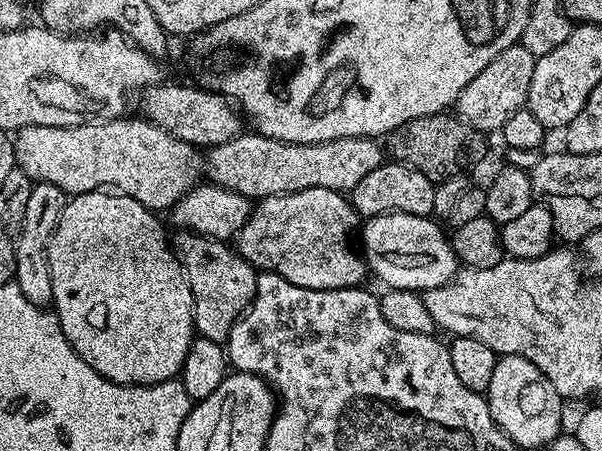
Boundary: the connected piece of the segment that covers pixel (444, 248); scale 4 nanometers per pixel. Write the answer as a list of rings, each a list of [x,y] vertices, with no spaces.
[[[386,212],[366,217],[361,224],[364,248],[362,251],[365,253],[365,263],[373,276],[384,280],[387,288],[410,288],[412,290],[436,288],[452,280],[461,265],[455,258],[455,251],[451,248],[448,233],[446,231],[443,233],[434,222],[436,223],[431,216],[418,216],[404,212]]]

